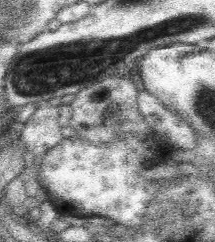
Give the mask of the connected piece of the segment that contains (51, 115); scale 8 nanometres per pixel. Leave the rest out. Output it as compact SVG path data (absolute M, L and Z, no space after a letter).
M39 105L24 123L20 140L25 144L26 149L33 153L35 162L39 162L39 156L63 139L62 127L58 122L59 111L59 106Z

